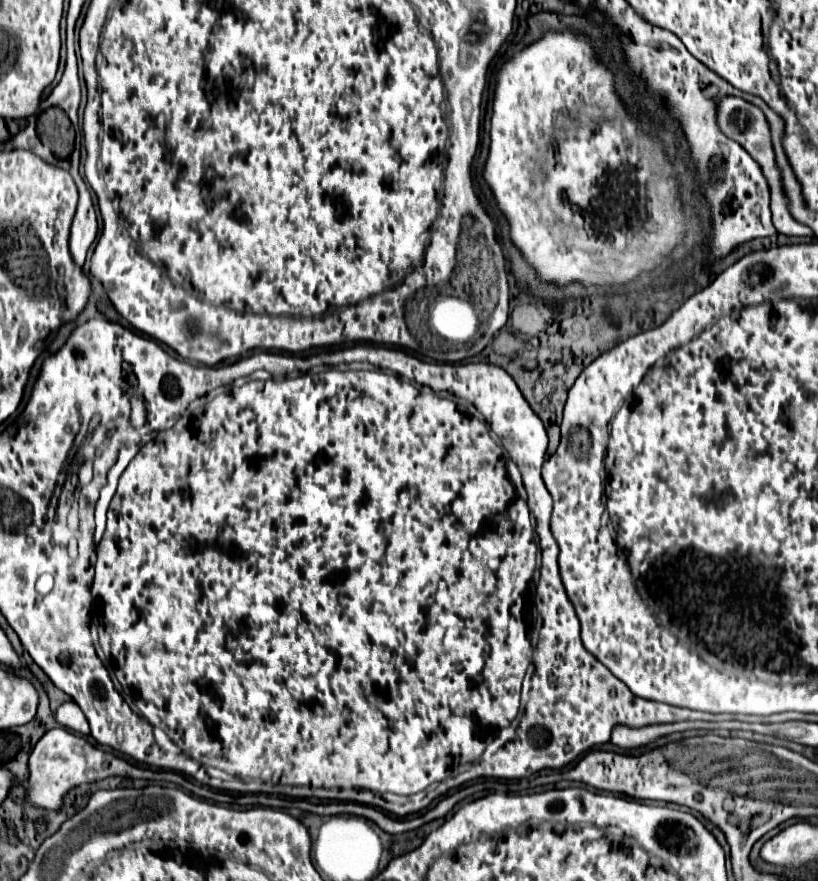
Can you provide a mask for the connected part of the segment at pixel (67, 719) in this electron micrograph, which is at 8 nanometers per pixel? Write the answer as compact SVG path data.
M63 702L63 704L57 708L57 712L55 712L55 720L57 720L61 726L73 730L73 732L79 732L79 734L83 734L83 736L89 734L87 718L83 716L81 708L79 708L75 702Z

